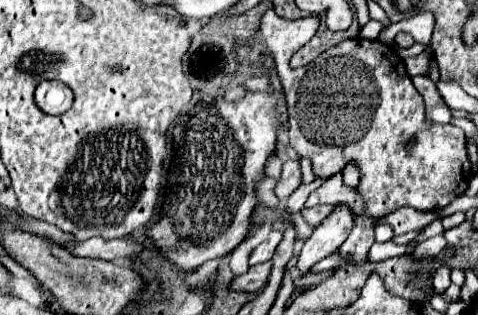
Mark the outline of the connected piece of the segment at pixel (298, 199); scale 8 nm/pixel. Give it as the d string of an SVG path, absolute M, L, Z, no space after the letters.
M315 179L315 181L313 181L313 183L309 183L309 185L299 185L299 187L289 195L285 209L287 209L289 213L297 213L297 211L301 211L301 207L305 205L305 201L307 201L309 193L311 193L311 191L315 191L321 183L323 183L323 179Z

